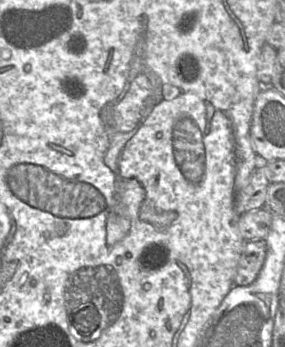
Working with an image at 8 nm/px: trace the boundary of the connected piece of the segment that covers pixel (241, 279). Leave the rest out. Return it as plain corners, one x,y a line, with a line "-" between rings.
265,239
247,240
239,259
235,285
250,285
258,276
266,257

